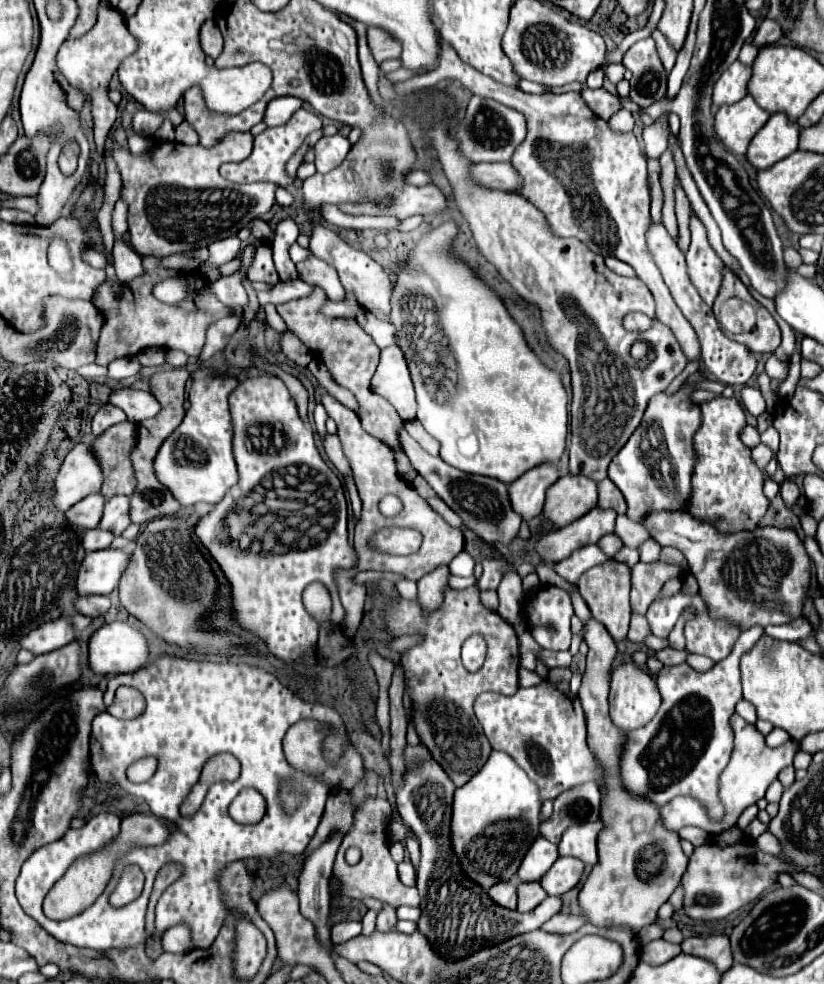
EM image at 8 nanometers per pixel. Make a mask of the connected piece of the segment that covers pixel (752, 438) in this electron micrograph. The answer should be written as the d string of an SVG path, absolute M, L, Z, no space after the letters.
M745 426L743 432L741 432L741 442L743 442L747 448L755 448L755 446L759 444L759 432L757 432L757 428Z

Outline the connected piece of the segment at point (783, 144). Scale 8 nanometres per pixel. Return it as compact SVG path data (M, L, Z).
M773 114L767 120L767 124L753 136L747 150L747 160L757 170L769 168L769 164L783 160L785 156L791 156L799 148L799 132L799 124L791 122L787 114Z

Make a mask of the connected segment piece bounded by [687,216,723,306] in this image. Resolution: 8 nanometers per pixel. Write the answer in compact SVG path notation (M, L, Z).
M691 216L691 246L687 250L687 272L705 304L713 304L721 282L723 262L707 242L707 234L699 218Z

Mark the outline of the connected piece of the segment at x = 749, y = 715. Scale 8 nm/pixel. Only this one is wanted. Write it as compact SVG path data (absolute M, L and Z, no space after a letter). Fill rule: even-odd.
M741 700L741 702L737 704L735 712L741 714L741 716L743 716L747 722L751 722L751 724L755 724L755 720L757 720L757 716L755 716L755 706L753 706L751 702L747 702L747 700Z

